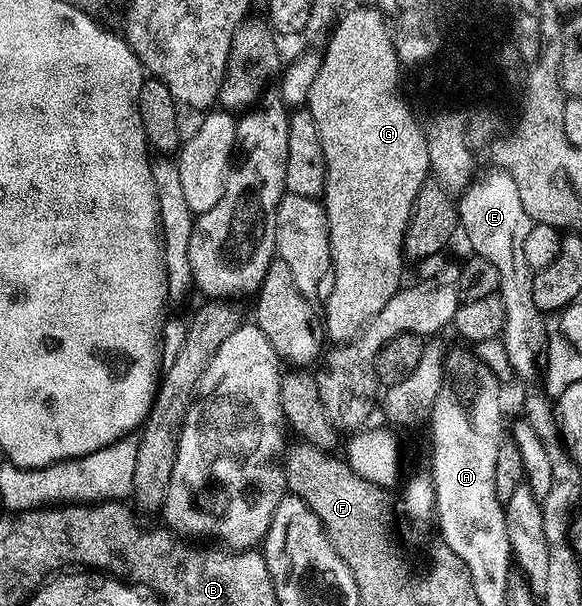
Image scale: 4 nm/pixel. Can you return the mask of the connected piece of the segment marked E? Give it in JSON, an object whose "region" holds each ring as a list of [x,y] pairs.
{"region":[[[497,168],[489,169],[483,174],[475,173],[470,185],[461,191],[457,199],[458,221],[461,233],[466,233],[466,238],[474,249],[473,253],[488,260],[488,264],[492,264],[496,267],[496,272],[500,272],[497,295],[504,304],[504,328],[500,339],[512,370],[518,374],[526,374],[537,366],[539,369],[546,345],[544,314],[536,308],[536,300],[532,296],[535,271],[528,268],[528,259],[524,256],[524,240],[528,237],[528,232],[532,232],[535,223],[531,222],[528,212],[524,212],[516,180],[512,180],[508,172]]]}

